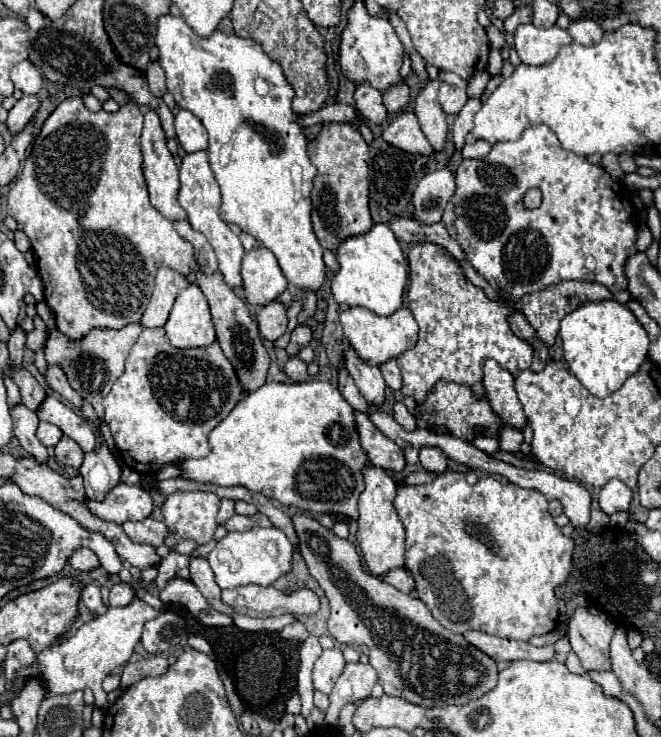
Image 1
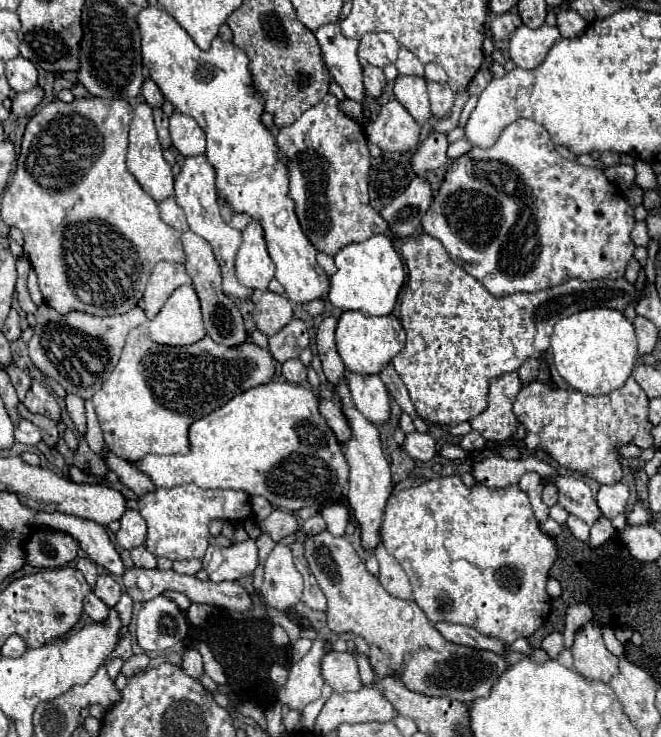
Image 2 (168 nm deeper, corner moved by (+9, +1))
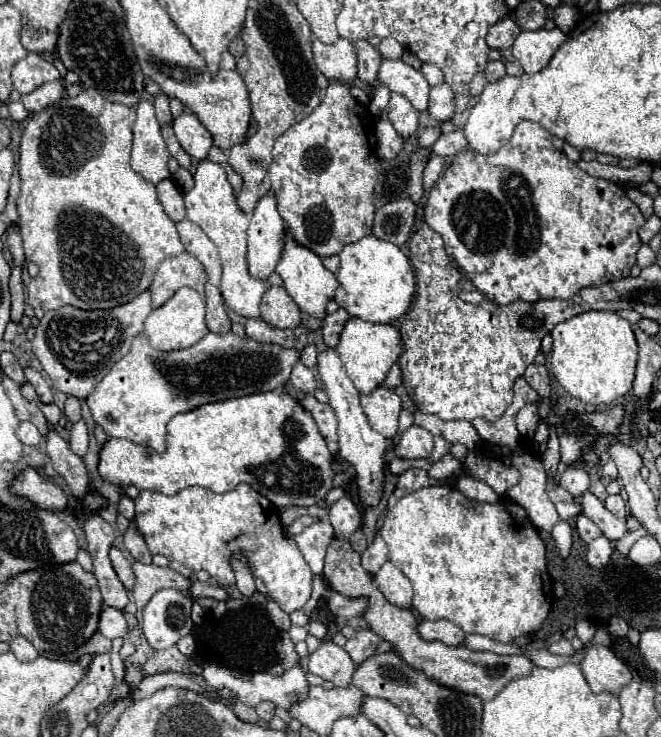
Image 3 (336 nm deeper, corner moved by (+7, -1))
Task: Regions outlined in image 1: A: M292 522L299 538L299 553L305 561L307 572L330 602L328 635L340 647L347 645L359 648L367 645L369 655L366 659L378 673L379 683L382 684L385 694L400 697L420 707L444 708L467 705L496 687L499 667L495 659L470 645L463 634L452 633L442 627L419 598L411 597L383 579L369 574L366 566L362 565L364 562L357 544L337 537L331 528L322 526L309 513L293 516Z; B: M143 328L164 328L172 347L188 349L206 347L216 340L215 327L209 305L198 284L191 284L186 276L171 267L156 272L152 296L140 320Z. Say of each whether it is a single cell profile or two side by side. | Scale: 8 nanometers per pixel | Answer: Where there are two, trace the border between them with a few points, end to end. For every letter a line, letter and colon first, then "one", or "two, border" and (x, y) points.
A: one
B: two, border (190, 285), (185, 287), (173, 300), (167, 319), (162, 325), (163, 327)

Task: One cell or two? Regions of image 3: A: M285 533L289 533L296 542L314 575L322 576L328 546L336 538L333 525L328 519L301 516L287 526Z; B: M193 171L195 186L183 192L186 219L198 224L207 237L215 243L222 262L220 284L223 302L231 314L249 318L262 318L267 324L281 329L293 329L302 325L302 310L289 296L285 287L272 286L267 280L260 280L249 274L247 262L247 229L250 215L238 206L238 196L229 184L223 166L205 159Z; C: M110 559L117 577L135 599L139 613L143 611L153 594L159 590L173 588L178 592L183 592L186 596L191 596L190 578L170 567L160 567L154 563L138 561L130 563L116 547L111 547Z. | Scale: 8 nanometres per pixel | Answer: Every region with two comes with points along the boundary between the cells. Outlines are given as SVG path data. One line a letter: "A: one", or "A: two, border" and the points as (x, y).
A: two, border (320, 520), (311, 523), (291, 536)
B: two, border (271, 285), (260, 299), (260, 316)
C: two, border (132, 563), (131, 569), (135, 581), (131, 593)

